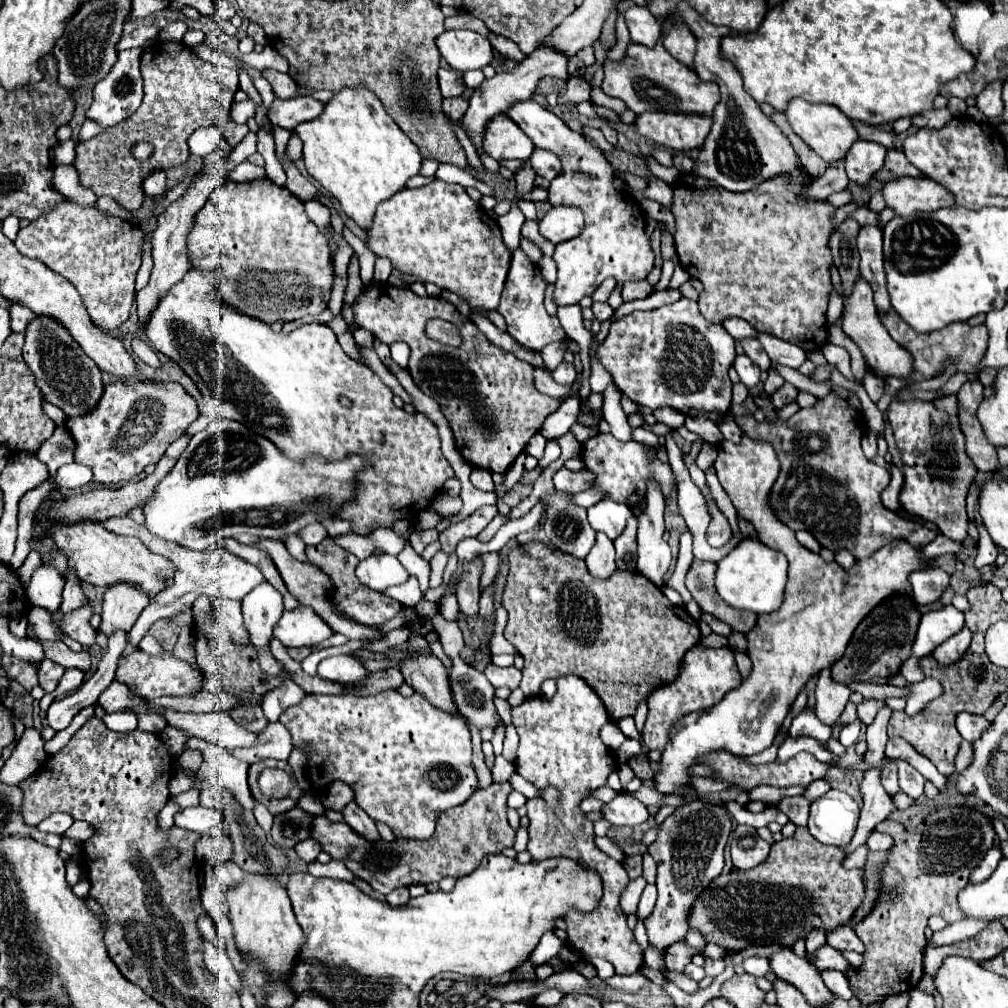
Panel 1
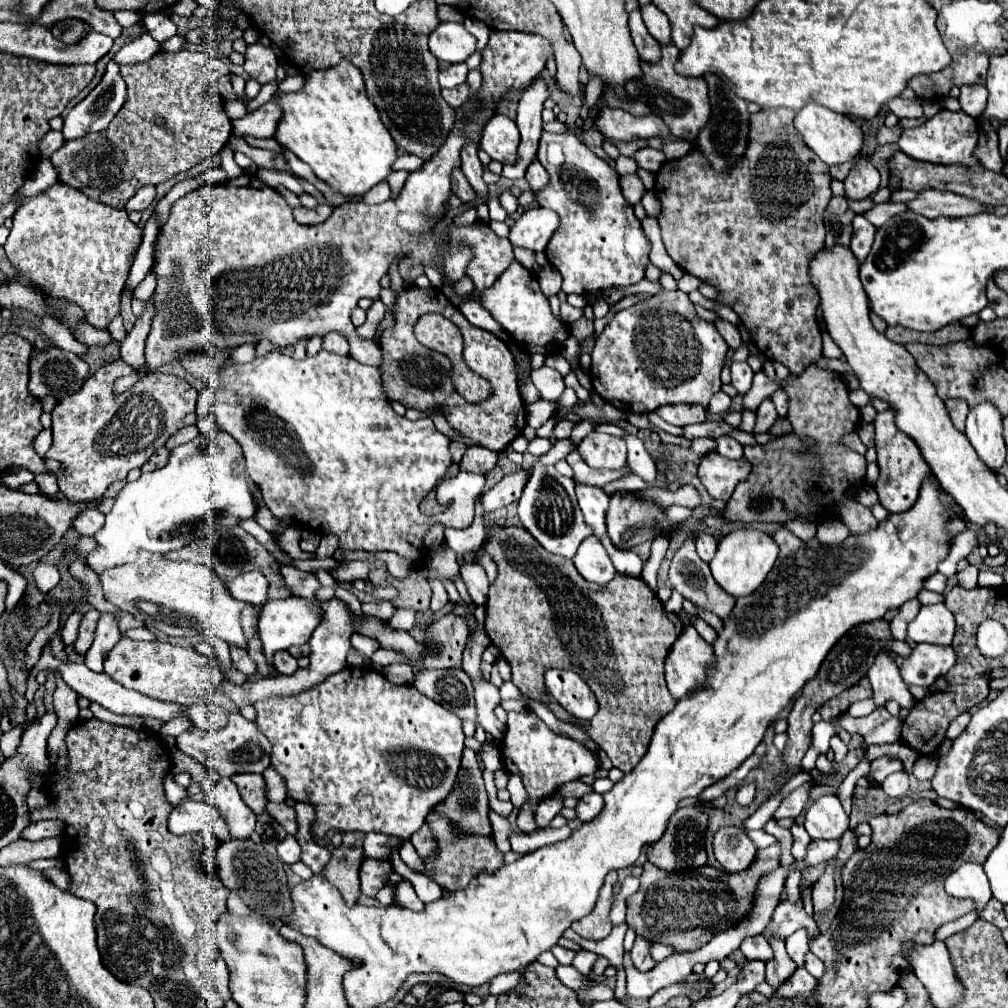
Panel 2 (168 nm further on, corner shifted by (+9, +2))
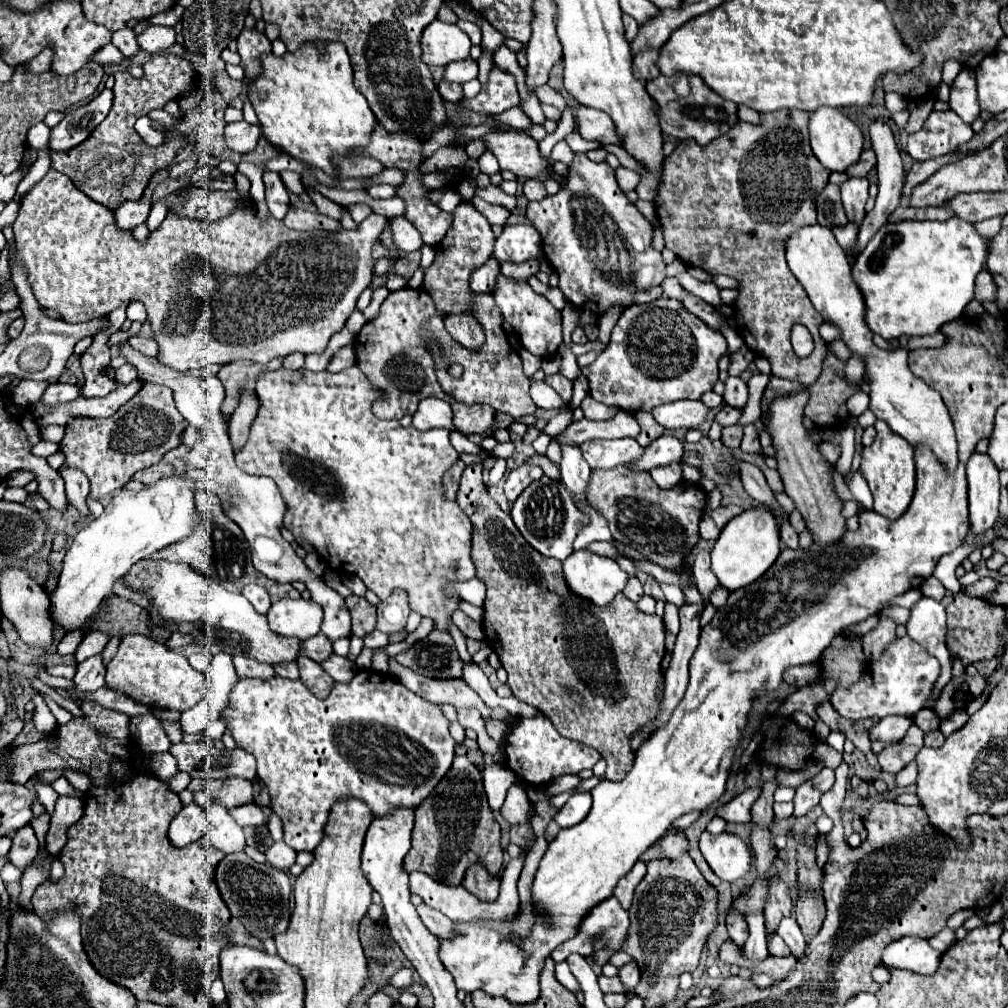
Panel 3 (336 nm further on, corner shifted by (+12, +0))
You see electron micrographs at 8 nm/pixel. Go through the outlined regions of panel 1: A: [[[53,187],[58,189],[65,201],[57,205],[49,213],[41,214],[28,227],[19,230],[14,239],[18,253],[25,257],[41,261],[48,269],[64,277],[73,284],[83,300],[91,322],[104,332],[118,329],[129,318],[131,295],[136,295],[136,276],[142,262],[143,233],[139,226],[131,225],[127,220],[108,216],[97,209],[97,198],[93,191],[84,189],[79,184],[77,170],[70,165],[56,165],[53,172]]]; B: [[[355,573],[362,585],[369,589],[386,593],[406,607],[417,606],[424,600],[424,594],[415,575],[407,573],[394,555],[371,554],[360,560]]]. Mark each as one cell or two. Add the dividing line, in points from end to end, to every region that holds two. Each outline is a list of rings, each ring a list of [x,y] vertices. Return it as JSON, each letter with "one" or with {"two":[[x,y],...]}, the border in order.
{"A":{"two":[[66,200],[72,200],[84,206],[94,206]]},"B":{"two":[[409,578],[401,584],[391,585],[381,591]]}}

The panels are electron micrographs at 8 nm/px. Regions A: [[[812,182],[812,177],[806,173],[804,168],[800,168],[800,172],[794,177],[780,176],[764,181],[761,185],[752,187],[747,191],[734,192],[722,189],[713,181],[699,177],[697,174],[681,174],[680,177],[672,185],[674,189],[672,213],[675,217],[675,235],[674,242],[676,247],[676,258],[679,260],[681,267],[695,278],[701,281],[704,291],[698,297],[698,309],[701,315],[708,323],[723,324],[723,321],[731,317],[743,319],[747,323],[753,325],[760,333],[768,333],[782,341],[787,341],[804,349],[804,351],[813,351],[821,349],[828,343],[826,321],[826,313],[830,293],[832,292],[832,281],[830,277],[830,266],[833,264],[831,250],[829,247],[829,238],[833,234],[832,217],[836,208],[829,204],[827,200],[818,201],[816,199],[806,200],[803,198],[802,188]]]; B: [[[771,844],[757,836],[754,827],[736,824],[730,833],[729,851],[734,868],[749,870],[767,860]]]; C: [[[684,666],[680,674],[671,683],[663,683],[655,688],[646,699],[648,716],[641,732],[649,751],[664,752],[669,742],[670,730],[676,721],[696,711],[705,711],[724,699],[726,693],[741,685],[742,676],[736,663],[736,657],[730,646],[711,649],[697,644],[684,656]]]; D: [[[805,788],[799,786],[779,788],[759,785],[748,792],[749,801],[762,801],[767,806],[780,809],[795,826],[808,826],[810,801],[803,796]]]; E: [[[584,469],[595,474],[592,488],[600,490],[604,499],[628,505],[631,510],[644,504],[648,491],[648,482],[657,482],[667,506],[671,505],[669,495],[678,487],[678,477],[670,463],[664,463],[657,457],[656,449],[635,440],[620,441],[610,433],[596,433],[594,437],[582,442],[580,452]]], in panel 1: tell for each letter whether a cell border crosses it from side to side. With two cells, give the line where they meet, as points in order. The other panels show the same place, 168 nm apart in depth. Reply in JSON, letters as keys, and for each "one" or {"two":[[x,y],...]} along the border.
{"A":"one","B":"one","C":"one","D":{"two":[[802,796],[800,794],[785,796],[776,806]]},"E":"one"}

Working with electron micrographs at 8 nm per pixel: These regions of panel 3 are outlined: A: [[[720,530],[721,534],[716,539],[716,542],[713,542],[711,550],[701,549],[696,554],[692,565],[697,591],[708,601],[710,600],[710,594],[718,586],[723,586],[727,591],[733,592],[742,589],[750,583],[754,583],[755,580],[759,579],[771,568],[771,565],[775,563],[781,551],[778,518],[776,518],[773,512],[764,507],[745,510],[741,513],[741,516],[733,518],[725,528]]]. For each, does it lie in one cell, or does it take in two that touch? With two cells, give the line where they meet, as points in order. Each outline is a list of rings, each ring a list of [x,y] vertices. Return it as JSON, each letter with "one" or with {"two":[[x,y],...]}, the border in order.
{"A":{"two":[[710,551],[709,567],[720,585]]}}

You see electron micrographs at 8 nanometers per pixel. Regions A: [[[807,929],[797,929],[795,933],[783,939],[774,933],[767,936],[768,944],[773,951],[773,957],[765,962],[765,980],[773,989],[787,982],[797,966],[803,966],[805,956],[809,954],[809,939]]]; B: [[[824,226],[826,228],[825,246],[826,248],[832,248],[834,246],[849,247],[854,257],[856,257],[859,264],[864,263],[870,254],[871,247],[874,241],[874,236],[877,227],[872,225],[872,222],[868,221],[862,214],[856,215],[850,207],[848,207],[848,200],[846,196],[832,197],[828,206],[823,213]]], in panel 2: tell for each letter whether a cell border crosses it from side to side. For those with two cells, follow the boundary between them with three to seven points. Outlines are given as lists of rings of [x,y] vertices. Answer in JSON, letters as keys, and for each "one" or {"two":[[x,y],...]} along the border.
{"A":{"two":[[785,939],[784,947],[787,955],[796,966]]},"B":{"two":[[856,215],[852,219],[849,246]]}}

